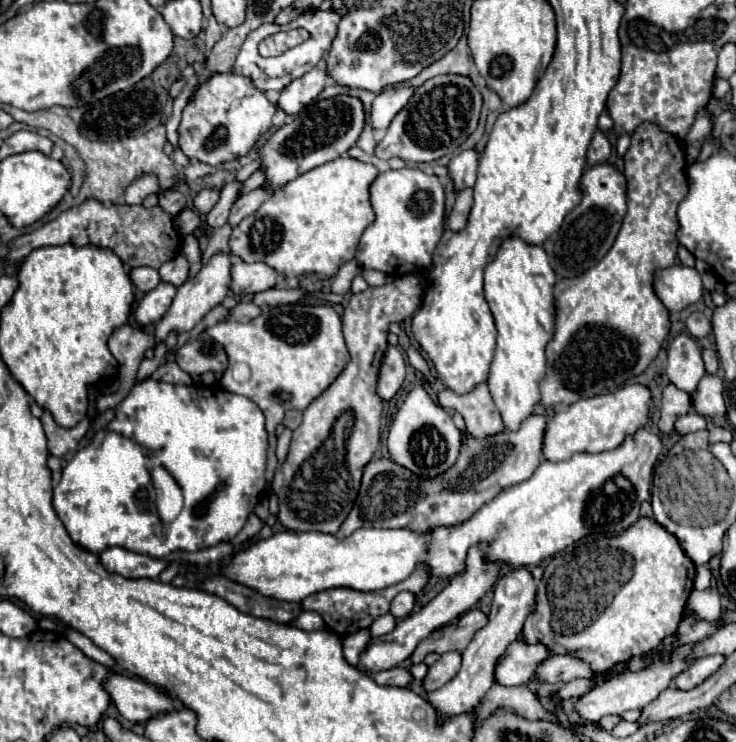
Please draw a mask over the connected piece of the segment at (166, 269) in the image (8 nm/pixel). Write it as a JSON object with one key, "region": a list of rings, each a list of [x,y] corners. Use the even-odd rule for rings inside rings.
{"region":[[[178,255],[178,257],[170,259],[168,263],[164,263],[158,269],[158,273],[164,283],[172,283],[174,287],[180,287],[188,279],[188,261],[184,255]]]}

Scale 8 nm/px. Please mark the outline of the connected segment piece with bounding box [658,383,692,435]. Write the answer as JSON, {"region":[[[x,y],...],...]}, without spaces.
{"region":[[[672,383],[662,391],[662,417],[660,417],[660,431],[662,435],[668,435],[674,431],[674,421],[678,415],[686,415],[690,411],[690,395],[686,391],[680,391]]]}

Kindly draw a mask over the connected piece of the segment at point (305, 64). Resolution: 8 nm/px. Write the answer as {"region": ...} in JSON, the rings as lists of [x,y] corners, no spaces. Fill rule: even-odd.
{"region":[[[314,9],[314,11],[304,11],[298,19],[294,19],[294,21],[288,23],[288,25],[276,25],[276,23],[260,25],[260,27],[258,27],[256,31],[252,31],[252,33],[248,35],[248,39],[244,41],[240,53],[236,55],[236,61],[234,61],[232,71],[234,71],[236,75],[248,77],[258,91],[268,91],[268,89],[282,91],[292,79],[302,77],[304,73],[308,73],[310,69],[314,69],[314,67],[324,59],[324,55],[326,55],[328,49],[330,49],[330,43],[332,43],[334,35],[336,35],[336,27],[338,27],[340,19],[342,19],[342,17],[340,17],[336,11],[332,11],[332,9],[330,9],[330,11]],[[294,27],[306,27],[306,31],[310,33],[310,39],[304,41],[304,43],[300,43],[300,45],[296,45],[296,47],[292,47],[290,51],[286,51],[286,53],[280,55],[280,57],[262,57],[262,55],[258,53],[258,43],[260,43],[264,37],[268,37],[268,35],[272,35],[272,33],[278,33],[278,31],[282,31],[282,29],[294,29]]]}

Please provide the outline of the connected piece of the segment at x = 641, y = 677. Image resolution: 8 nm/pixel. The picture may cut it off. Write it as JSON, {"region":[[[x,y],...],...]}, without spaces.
{"region":[[[680,647],[676,649],[668,659],[662,659],[662,661],[654,661],[650,667],[638,671],[638,673],[622,673],[622,675],[616,675],[612,679],[608,679],[606,683],[602,683],[600,687],[592,689],[590,693],[586,693],[584,697],[580,697],[574,705],[574,717],[580,725],[590,725],[590,723],[596,723],[600,721],[604,715],[620,715],[628,709],[642,709],[644,705],[648,705],[650,701],[654,701],[660,691],[664,691],[666,687],[670,687],[672,679],[684,671],[692,661],[688,661],[688,653],[692,649],[690,647]]]}

